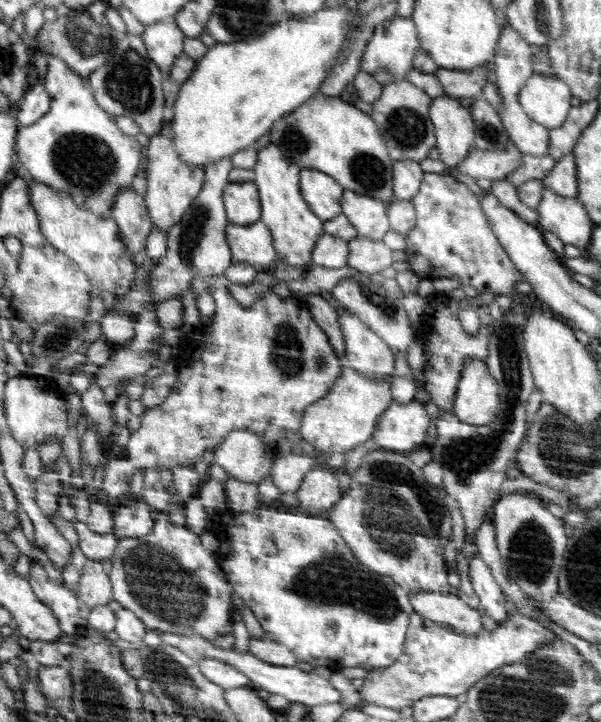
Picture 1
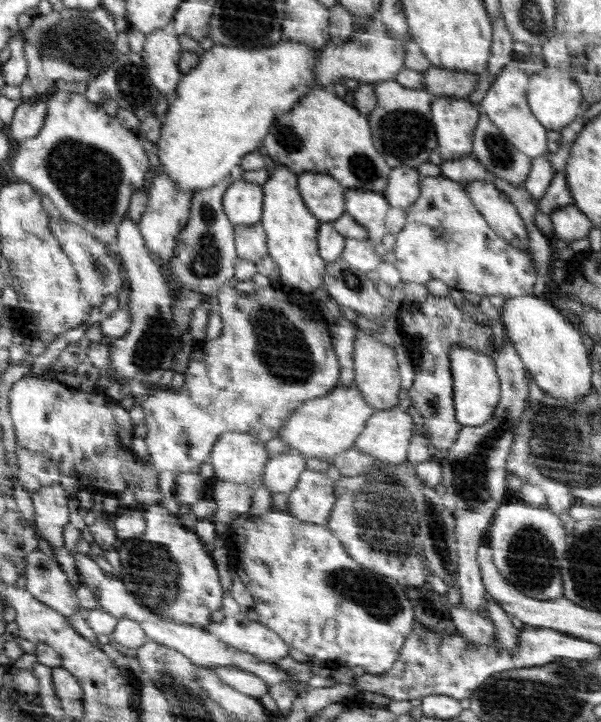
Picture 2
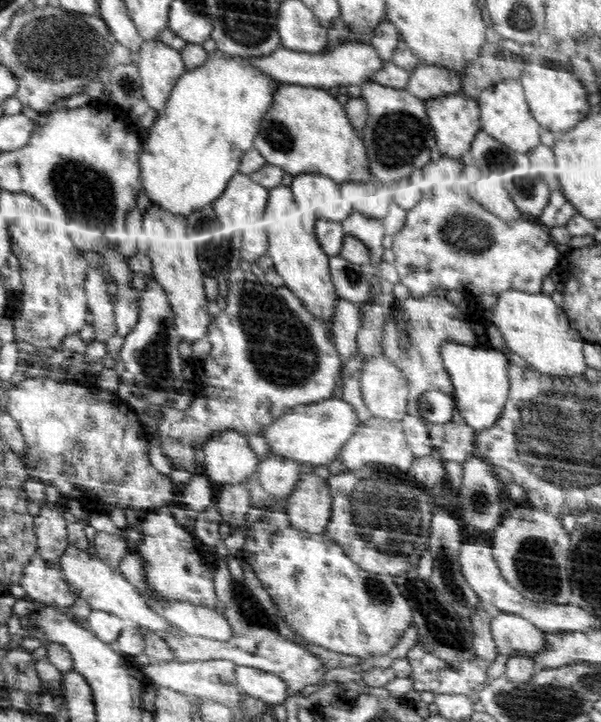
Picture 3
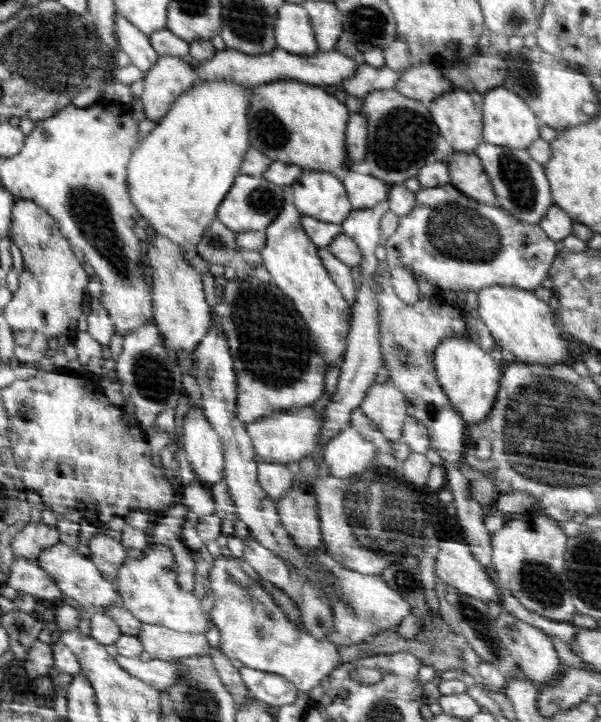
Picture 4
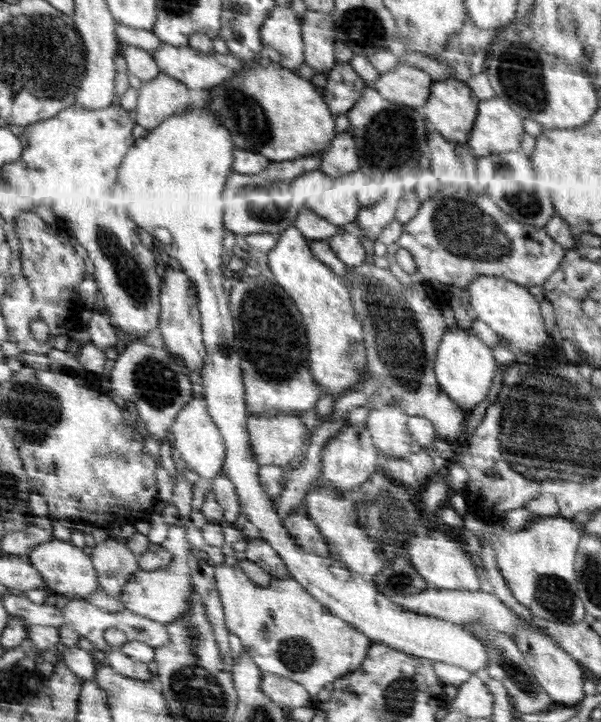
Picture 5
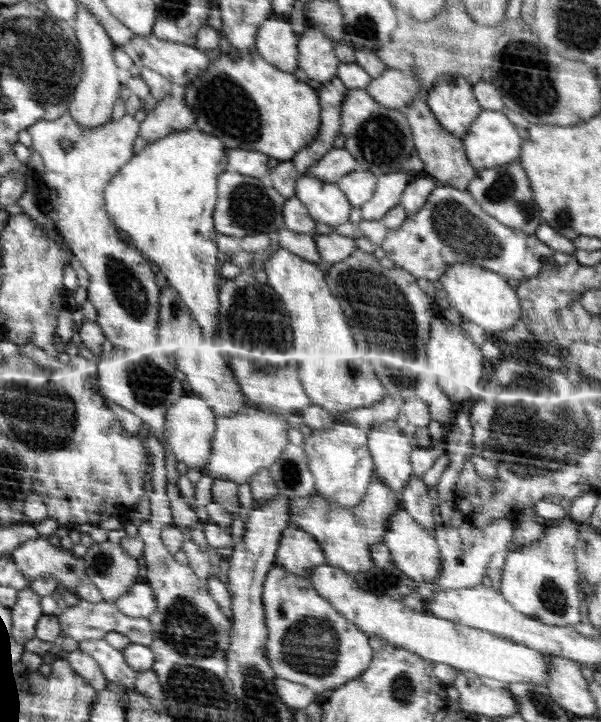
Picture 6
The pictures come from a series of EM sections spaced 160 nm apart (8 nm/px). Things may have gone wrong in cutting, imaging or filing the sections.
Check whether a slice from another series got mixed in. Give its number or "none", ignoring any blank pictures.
none

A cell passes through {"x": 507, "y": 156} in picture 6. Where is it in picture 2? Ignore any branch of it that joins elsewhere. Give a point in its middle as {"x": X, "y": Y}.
{"x": 507, "y": 104}

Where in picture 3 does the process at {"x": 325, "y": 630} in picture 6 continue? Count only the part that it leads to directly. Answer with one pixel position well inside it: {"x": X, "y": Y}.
{"x": 256, "y": 644}

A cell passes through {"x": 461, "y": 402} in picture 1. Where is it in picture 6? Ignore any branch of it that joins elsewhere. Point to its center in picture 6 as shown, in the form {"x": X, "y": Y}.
{"x": 455, "y": 366}

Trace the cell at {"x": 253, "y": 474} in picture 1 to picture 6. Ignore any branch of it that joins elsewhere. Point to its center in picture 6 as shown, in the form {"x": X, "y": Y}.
{"x": 191, "y": 426}

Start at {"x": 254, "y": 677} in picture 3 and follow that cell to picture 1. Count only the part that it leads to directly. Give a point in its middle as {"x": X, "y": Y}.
{"x": 228, "y": 677}

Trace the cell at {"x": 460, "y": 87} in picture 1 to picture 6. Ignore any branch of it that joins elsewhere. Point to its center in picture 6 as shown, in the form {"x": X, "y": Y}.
{"x": 393, "y": 89}

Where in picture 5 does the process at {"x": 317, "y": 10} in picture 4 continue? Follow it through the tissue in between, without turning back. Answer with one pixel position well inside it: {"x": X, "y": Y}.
{"x": 319, "y": 48}

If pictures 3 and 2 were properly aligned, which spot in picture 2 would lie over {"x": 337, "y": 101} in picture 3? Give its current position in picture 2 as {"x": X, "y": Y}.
{"x": 341, "y": 101}

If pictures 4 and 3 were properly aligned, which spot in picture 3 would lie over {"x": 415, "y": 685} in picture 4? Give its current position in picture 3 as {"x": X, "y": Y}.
{"x": 419, "y": 685}

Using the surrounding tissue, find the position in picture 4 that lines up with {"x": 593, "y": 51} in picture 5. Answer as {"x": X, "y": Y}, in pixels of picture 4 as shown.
{"x": 598, "y": 51}

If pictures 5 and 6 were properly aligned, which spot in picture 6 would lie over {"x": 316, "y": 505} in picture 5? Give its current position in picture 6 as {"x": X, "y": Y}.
{"x": 315, "y": 505}

